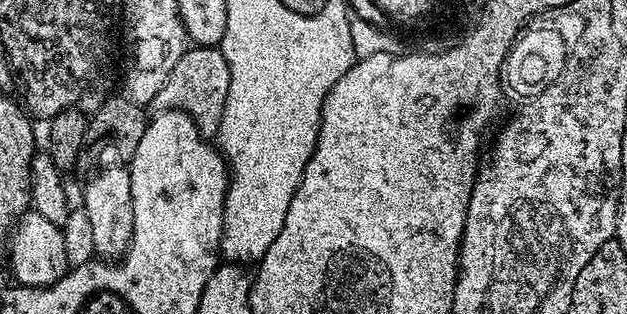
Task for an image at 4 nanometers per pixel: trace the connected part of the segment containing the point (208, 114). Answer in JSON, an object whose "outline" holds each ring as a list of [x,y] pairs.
{"outline":[[[194,45],[187,50],[175,68],[168,74],[163,88],[156,93],[152,104],[155,112],[184,111],[198,124],[202,138],[210,141],[220,129],[220,117],[224,117],[224,101],[228,101],[230,73],[224,53],[214,45]]]}

